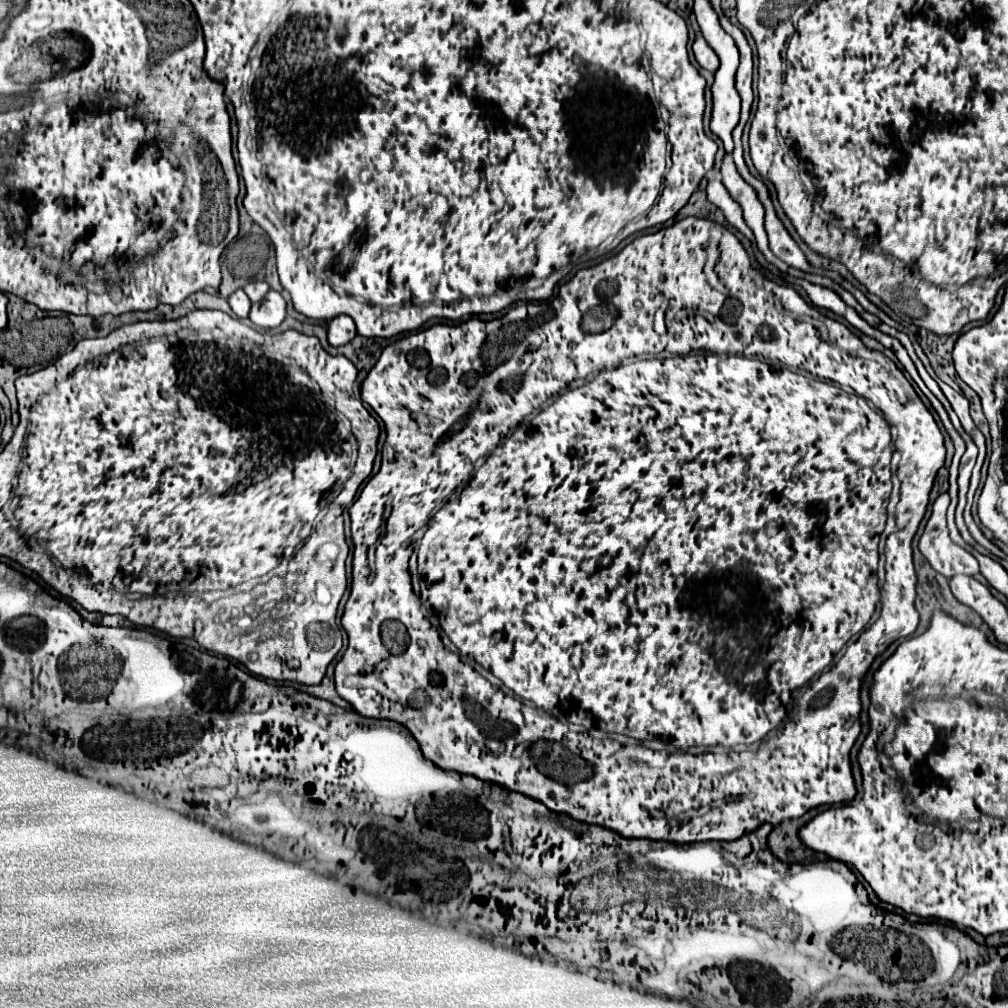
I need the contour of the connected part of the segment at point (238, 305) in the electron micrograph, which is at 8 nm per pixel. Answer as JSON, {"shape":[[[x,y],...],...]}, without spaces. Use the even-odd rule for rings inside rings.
{"shape":[[[236,290],[234,294],[230,294],[228,304],[230,304],[232,312],[234,312],[238,318],[246,318],[248,312],[250,312],[250,298],[246,296],[244,290]]]}

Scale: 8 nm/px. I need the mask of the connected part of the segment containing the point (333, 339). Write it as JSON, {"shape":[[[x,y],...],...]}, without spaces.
{"shape":[[[336,316],[326,322],[326,328],[328,328],[328,342],[332,346],[348,344],[356,336],[356,326],[350,316]]]}

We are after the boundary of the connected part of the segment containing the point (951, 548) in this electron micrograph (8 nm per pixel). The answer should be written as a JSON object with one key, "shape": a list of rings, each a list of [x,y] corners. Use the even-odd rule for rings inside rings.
{"shape":[[[942,492],[934,504],[932,514],[928,518],[928,524],[924,528],[924,534],[920,536],[918,548],[926,562],[948,580],[958,574],[970,574],[976,576],[980,572],[978,560],[966,552],[964,548],[956,546],[950,540],[948,528],[946,528],[946,508],[948,508],[948,492]]]}

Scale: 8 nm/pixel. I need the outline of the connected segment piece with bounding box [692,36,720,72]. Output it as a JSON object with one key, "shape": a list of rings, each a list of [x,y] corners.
{"shape":[[[698,36],[696,40],[694,40],[694,44],[692,44],[692,50],[694,50],[694,58],[696,58],[696,62],[702,66],[702,68],[706,68],[706,70],[710,70],[710,72],[716,72],[718,70],[718,56],[716,56],[716,52],[706,44],[706,40],[702,38],[702,36]]]}

